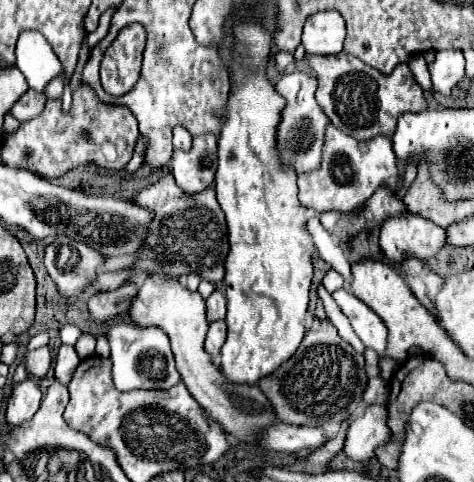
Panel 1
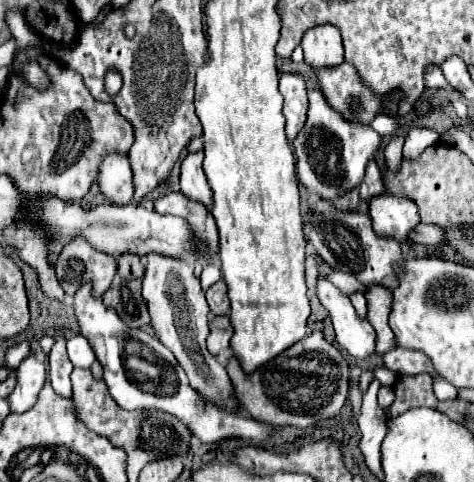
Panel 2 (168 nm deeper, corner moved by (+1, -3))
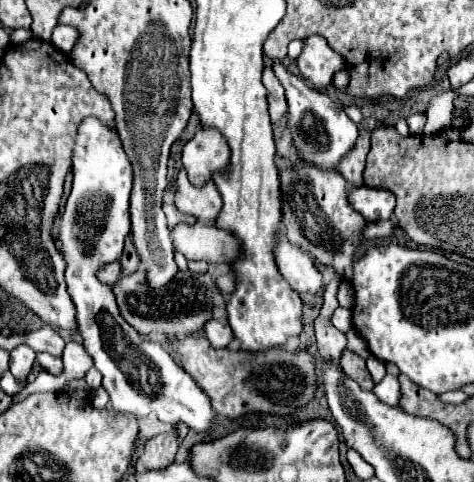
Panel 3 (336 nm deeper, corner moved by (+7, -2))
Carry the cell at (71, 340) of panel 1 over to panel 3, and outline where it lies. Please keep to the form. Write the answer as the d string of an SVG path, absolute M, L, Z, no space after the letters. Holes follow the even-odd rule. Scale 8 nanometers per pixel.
M21 343L19 347L15 347L10 352L9 359L9 371L19 379L19 381L25 381L31 367L33 367L33 361L35 361L36 353L27 343Z

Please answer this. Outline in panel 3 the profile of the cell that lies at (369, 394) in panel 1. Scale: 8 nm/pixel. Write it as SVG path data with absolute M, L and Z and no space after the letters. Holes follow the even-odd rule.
M345 349L341 353L341 369L345 375L355 379L363 389L373 389L373 381L371 381L367 367L365 367L365 359L361 359L357 353Z

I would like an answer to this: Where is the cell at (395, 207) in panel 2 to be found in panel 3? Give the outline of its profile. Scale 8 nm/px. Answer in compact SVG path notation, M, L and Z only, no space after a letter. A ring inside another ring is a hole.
M355 187L349 191L349 205L365 217L365 221L391 219L395 195L383 187Z

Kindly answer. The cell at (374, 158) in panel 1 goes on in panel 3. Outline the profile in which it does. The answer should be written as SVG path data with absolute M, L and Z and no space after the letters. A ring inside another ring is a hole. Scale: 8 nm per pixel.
M273 61L273 71L285 89L289 115L291 115L289 127L301 157L309 163L315 163L321 169L337 167L341 157L349 153L357 141L357 135L359 135L357 125L345 115L345 111L341 109L337 101L333 101L327 93L319 93L317 89L311 89L309 85L305 85L301 77L289 73L279 61Z

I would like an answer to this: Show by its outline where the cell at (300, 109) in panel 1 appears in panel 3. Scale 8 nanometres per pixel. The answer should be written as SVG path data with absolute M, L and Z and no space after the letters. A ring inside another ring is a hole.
M271 67L263 69L263 85L267 89L267 105L269 105L269 117L271 121L279 121L285 111L287 111L287 99L285 99L285 91L279 83L279 79L273 75Z

